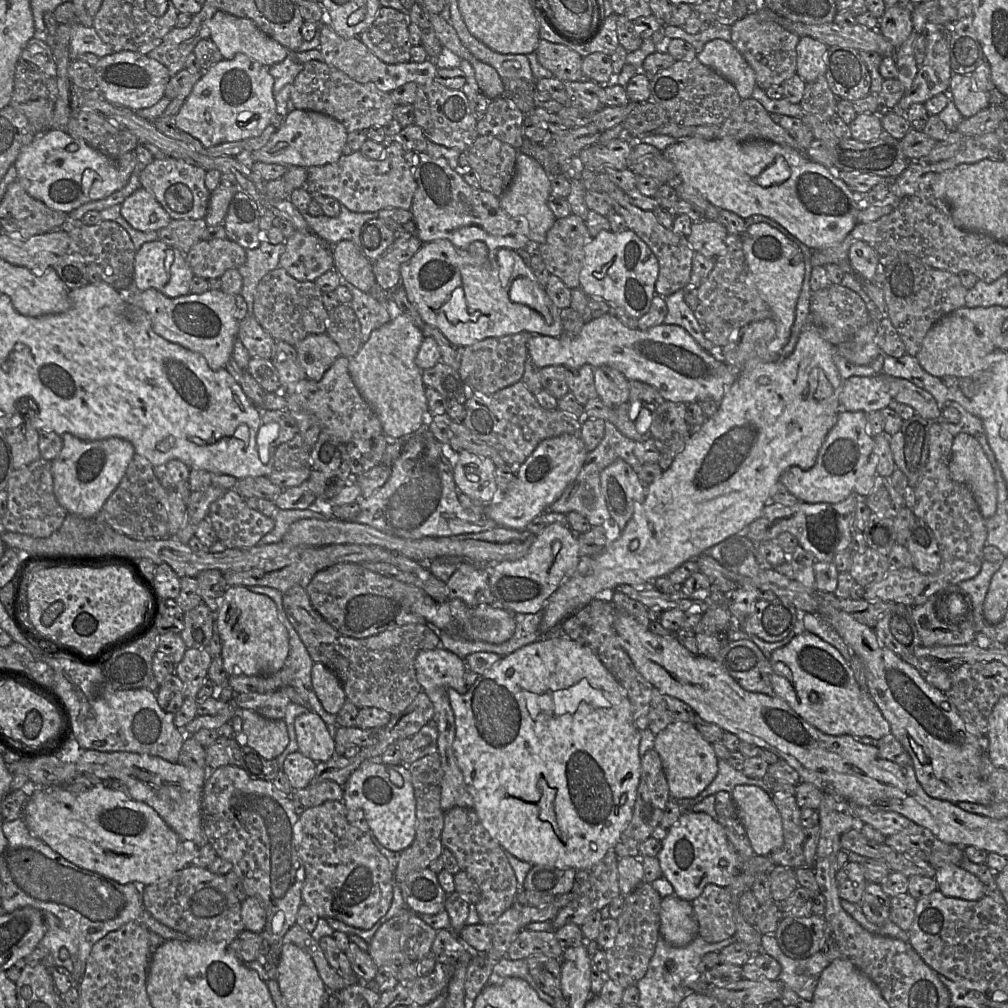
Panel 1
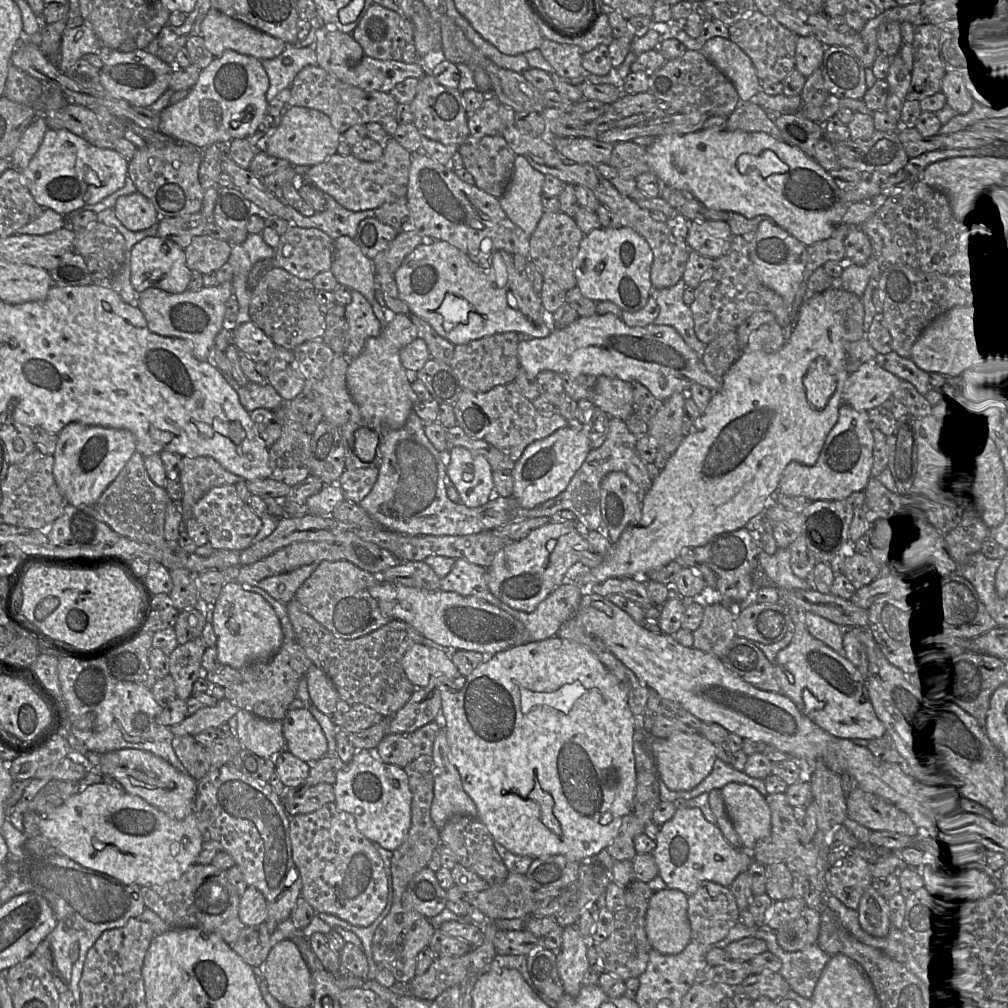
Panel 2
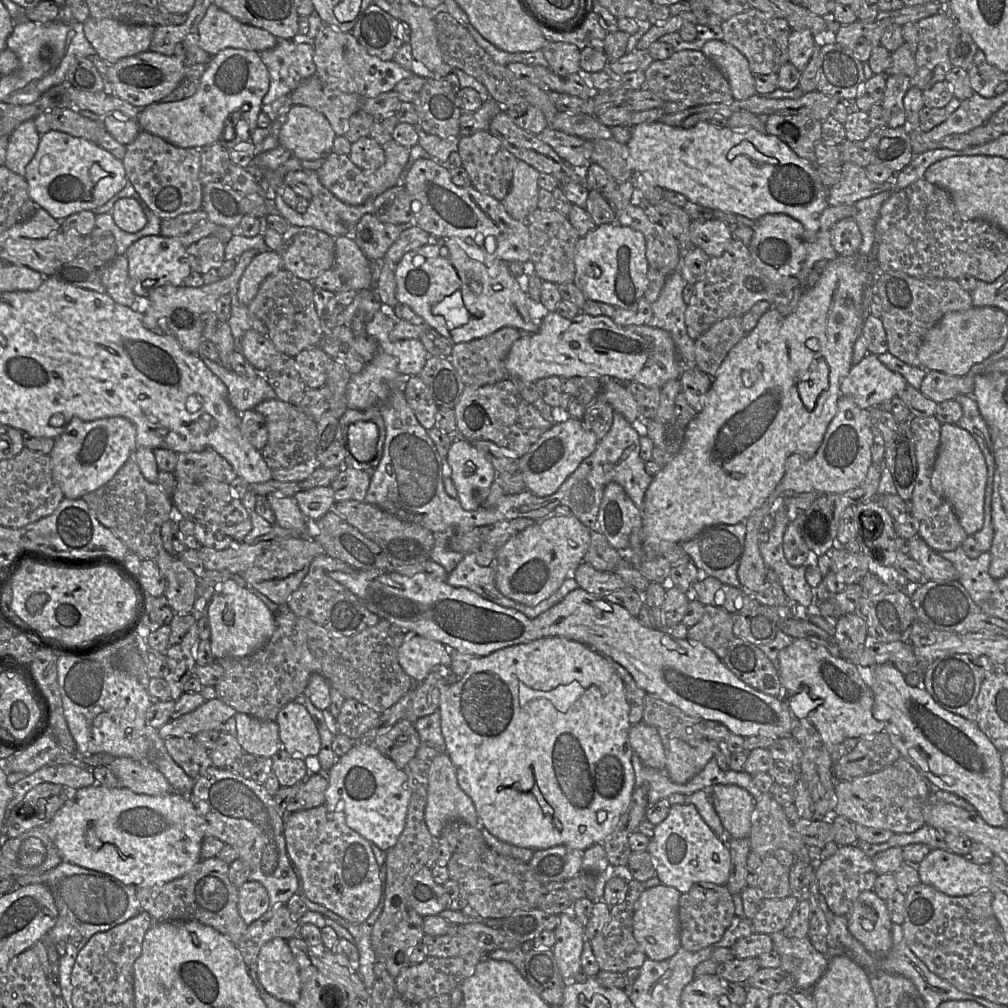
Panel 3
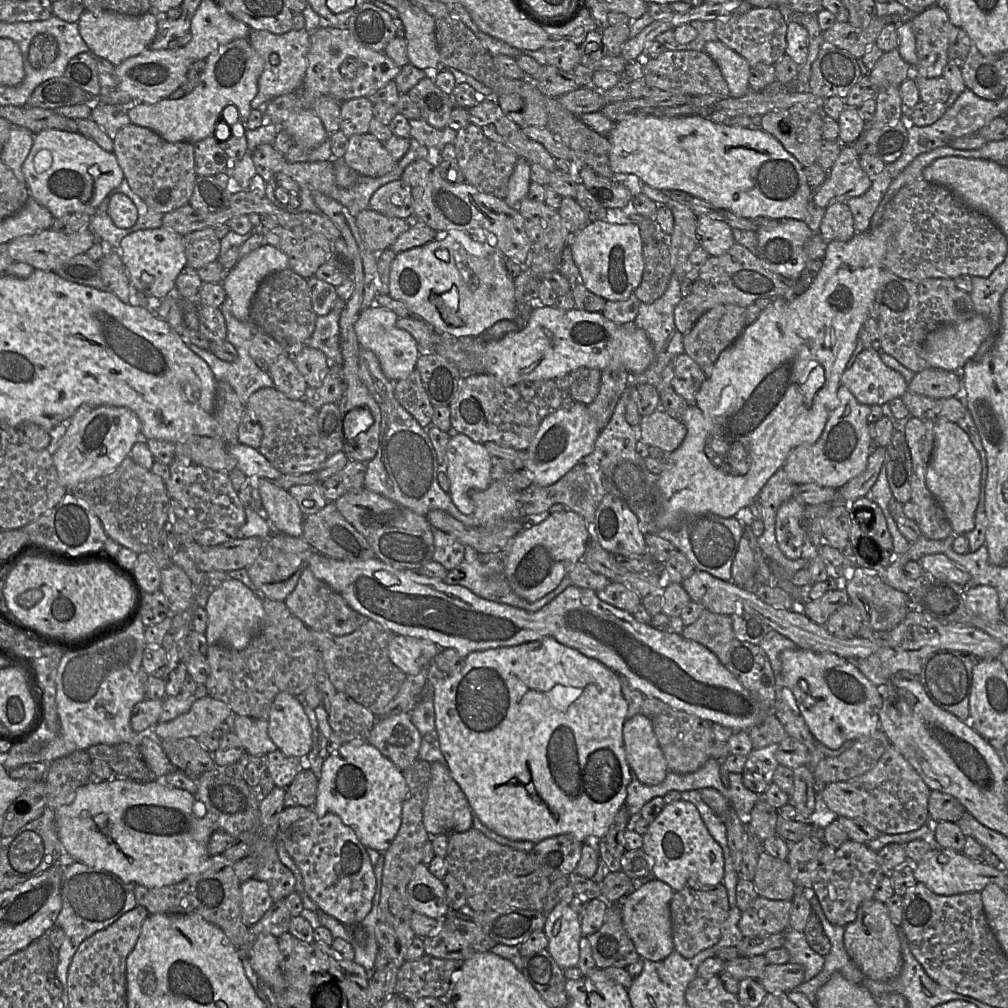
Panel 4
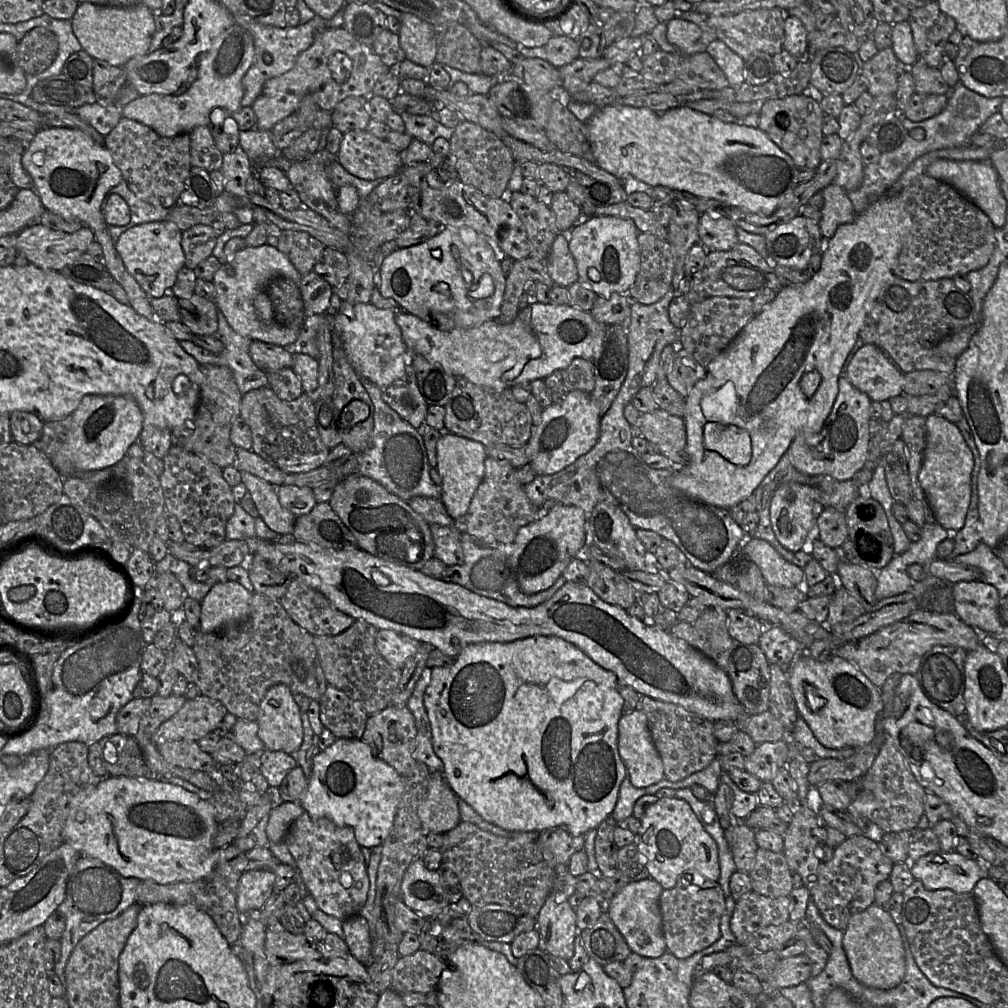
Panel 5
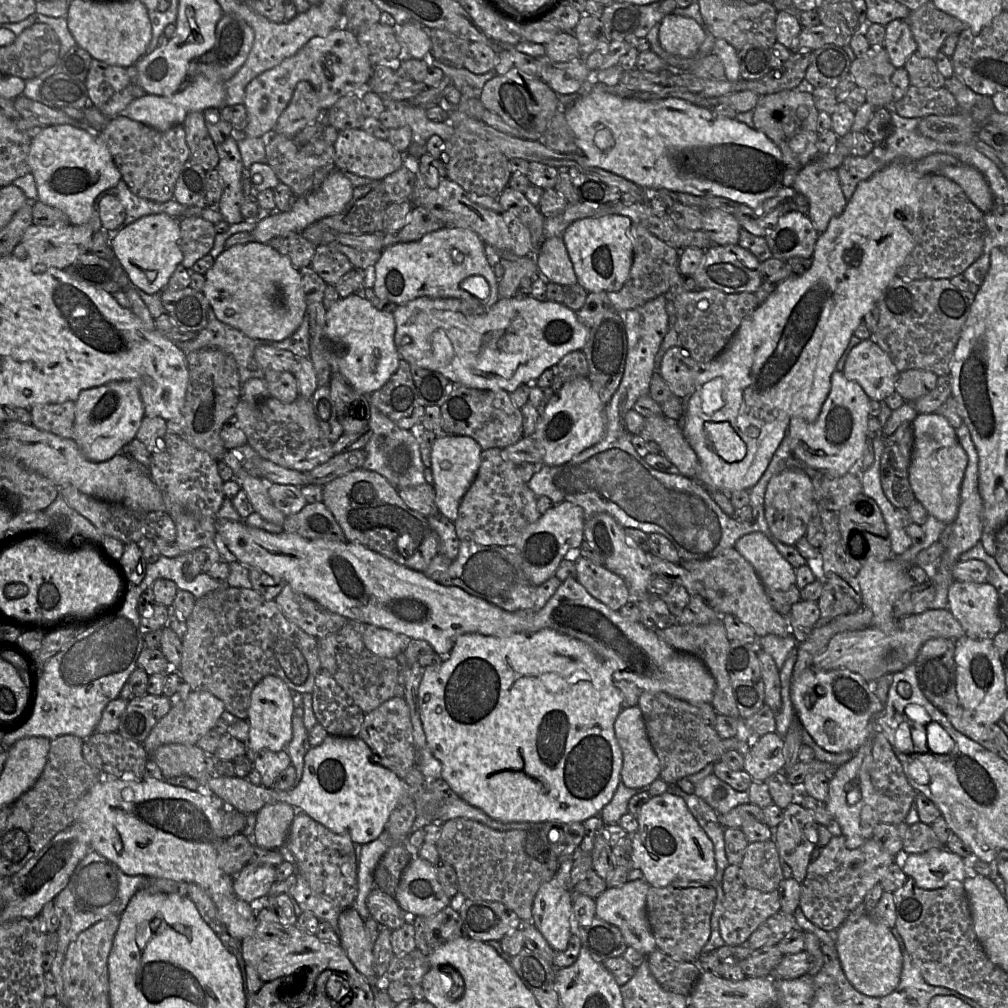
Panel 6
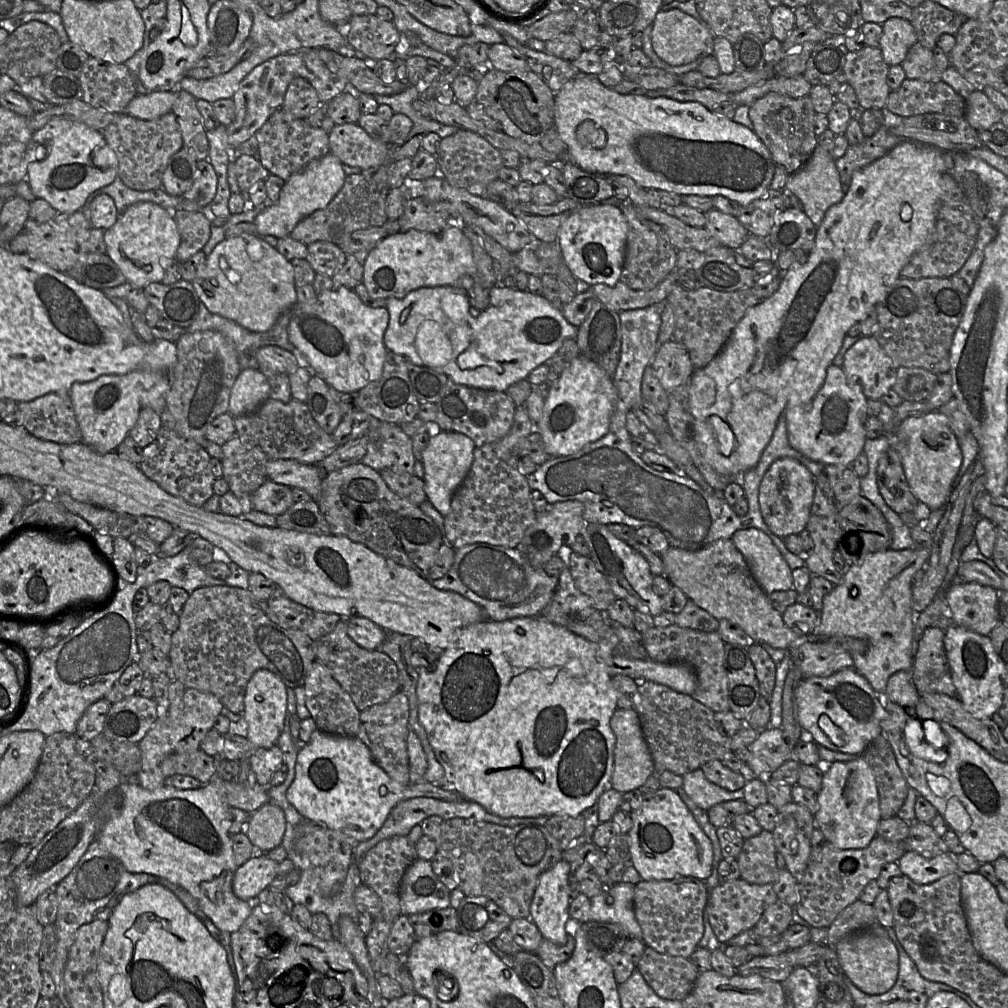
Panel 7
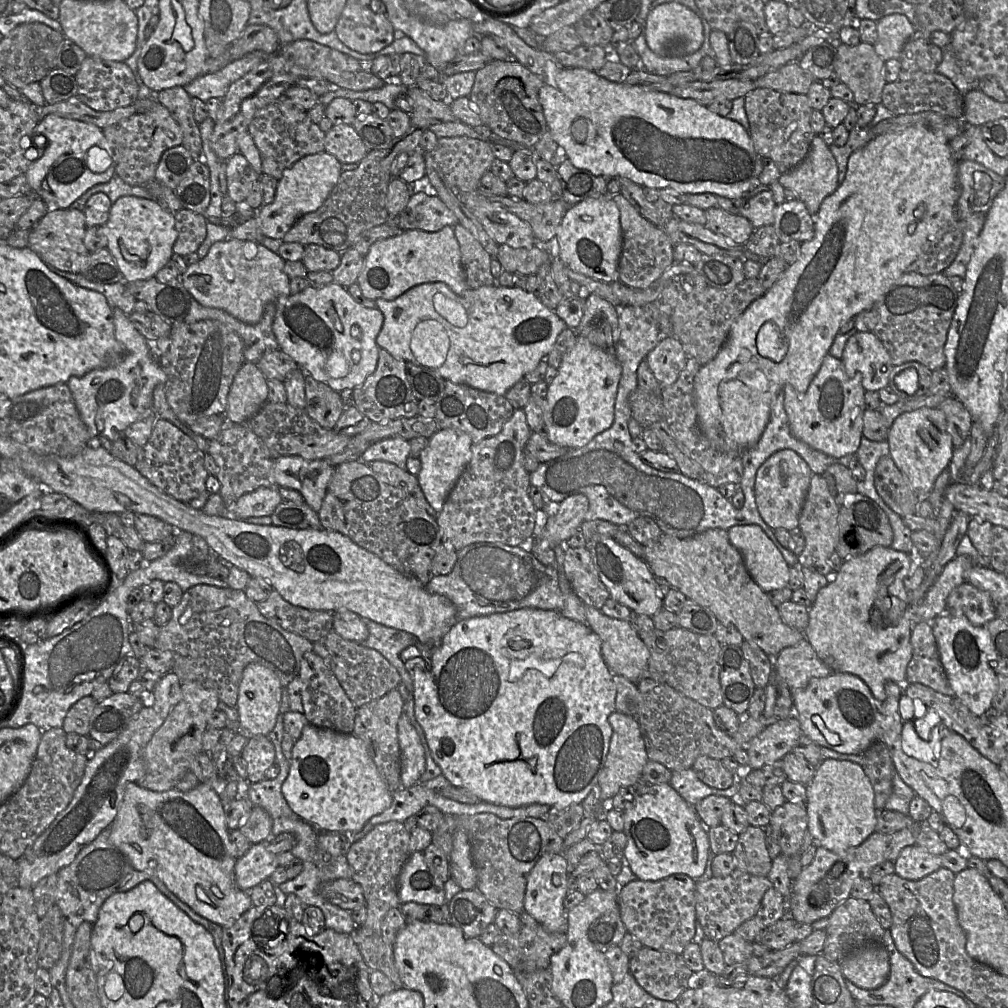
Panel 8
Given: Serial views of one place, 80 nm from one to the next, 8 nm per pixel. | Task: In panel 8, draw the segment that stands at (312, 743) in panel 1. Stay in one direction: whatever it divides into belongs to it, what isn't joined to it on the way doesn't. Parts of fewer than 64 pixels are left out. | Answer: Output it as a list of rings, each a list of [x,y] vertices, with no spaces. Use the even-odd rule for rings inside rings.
[[[250,663],[244,668],[236,704],[243,731],[241,734],[268,736],[271,733],[279,714],[282,691],[283,686],[271,669],[259,663]]]

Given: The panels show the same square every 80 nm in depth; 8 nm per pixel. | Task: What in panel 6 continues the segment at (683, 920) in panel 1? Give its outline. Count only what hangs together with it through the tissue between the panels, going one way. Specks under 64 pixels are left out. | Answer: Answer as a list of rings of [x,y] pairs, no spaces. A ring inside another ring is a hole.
[[[644,879],[629,881],[620,887],[607,888],[595,898],[596,917],[618,927],[626,944],[645,956],[657,949],[646,916],[646,896],[650,887]]]

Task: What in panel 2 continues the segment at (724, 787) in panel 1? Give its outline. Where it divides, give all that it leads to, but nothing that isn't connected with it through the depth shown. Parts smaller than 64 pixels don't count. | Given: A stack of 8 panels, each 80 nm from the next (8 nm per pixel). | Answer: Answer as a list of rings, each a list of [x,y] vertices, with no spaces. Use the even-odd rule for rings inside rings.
[[[717,758],[710,774],[695,788],[688,791],[673,791],[659,778],[660,800],[674,802],[677,798],[691,799],[702,793],[709,793],[713,789],[721,789],[730,782],[743,783],[757,789],[764,797],[769,793],[766,790],[764,779],[754,778],[744,771],[736,770]]]

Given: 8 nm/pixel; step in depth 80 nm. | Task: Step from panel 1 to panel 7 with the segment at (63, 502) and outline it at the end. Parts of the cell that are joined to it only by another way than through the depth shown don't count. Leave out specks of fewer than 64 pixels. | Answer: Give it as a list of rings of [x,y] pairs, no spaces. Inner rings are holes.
[[[135,370],[124,375],[102,375],[92,381],[73,383],[69,396],[82,434],[82,442],[100,454],[116,451],[138,419],[142,408],[142,394],[162,377],[162,373]]]

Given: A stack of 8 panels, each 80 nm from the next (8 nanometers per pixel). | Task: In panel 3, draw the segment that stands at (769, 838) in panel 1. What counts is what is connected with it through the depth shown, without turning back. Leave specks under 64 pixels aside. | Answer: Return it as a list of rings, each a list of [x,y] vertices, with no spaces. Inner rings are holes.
[[[715,785],[705,789],[713,807],[730,838],[748,838],[751,817],[756,801],[751,794],[737,785]]]

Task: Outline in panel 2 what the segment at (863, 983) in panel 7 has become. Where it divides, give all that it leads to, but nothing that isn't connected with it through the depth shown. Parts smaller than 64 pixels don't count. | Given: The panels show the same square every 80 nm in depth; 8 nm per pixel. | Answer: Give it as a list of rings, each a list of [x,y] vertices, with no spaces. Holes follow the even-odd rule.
[[[873,885],[863,893],[857,912],[862,929],[874,937],[885,937],[892,927],[888,902]]]

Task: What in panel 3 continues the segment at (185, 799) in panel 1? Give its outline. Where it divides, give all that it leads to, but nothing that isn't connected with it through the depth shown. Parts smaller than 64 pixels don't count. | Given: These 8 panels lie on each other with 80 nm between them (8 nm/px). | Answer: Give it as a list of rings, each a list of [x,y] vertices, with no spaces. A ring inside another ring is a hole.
[[[115,757],[108,766],[122,786],[138,794],[163,795],[175,792],[164,775],[128,757]]]

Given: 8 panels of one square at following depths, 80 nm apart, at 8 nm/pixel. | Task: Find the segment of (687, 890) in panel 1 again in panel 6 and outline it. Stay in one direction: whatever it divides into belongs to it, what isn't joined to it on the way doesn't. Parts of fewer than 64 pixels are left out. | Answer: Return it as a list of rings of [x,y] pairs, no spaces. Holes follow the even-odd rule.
[[[673,793],[652,796],[636,817],[638,829],[631,835],[635,869],[643,872],[651,887],[665,887],[673,881],[711,882],[716,875],[714,845],[685,801]]]

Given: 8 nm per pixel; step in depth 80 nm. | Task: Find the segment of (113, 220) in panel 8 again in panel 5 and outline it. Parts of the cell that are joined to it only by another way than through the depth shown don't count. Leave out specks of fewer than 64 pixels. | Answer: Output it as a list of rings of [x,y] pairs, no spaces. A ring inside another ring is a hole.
[[[167,220],[146,222],[123,232],[115,241],[115,249],[127,271],[150,297],[171,293],[178,271],[185,267],[185,254],[181,246],[182,231]]]

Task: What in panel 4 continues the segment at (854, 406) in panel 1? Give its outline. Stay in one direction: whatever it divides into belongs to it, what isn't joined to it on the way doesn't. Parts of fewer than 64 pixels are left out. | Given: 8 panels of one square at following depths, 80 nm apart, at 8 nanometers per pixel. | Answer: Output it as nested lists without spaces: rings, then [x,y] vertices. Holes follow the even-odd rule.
[[[865,348],[841,377],[845,386],[861,404],[873,406],[901,398],[908,383],[897,371],[886,366],[878,351]]]

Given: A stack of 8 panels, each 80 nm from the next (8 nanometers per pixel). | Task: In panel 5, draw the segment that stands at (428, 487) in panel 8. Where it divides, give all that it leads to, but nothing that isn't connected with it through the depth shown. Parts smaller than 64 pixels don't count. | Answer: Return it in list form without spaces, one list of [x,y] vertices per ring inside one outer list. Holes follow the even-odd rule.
[[[443,432],[437,442],[436,456],[437,466],[435,468],[442,478],[441,501],[454,522],[462,522],[471,499],[484,477],[484,461],[487,457],[487,450],[478,441]]]

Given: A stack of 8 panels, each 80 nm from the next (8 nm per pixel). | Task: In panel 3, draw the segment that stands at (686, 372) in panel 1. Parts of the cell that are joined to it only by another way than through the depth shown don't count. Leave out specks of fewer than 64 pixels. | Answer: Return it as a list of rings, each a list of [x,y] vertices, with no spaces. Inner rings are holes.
[[[550,311],[537,332],[513,343],[506,358],[509,379],[531,382],[549,376],[597,376],[660,388],[670,380],[679,379],[685,368],[665,330],[648,325],[619,325],[611,317],[583,312],[568,319]]]

